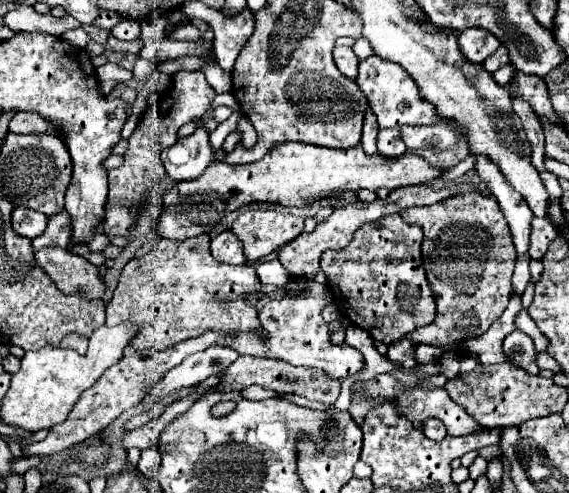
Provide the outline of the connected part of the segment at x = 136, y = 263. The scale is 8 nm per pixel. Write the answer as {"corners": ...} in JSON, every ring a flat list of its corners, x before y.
{"corners":[[207,234,185,242,161,238,147,256,133,258,123,268,119,286,107,304,107,324,115,326,119,322,131,322,137,326,137,334,129,340,129,346,137,352,165,352,187,338,201,336,205,330,217,330,229,336,255,330,259,336,267,338,259,324,257,308,243,300,249,292,259,290,261,282,253,266,229,266,211,256]]}

